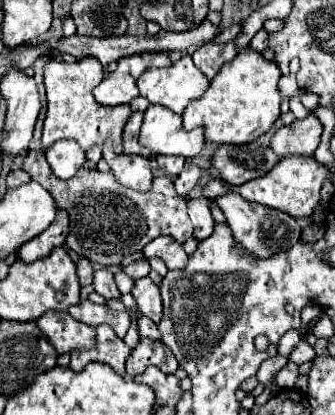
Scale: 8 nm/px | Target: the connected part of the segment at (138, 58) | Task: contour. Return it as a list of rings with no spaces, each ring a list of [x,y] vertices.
[[[145,52],[135,54],[119,60],[119,66],[115,72],[111,72],[95,90],[93,96],[101,106],[119,106],[129,104],[133,98],[139,96],[137,90],[137,78],[147,68],[165,68],[171,66],[171,60],[165,52]]]

